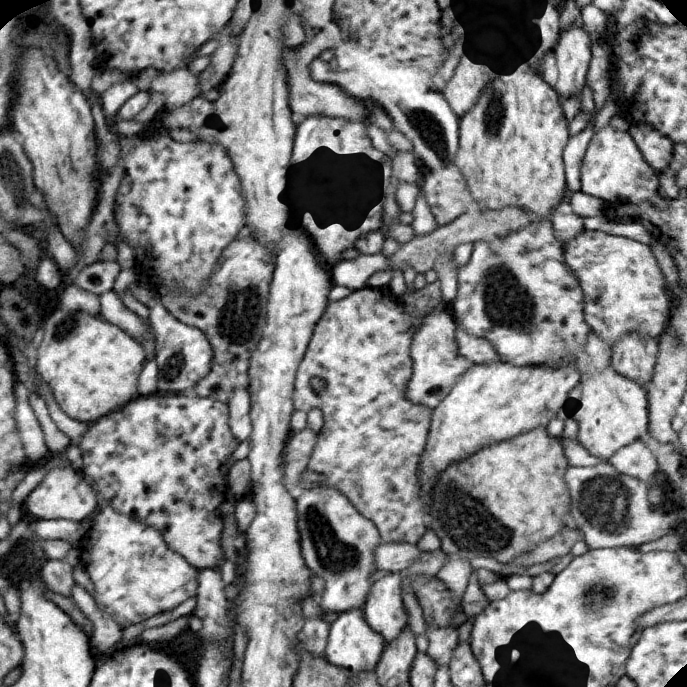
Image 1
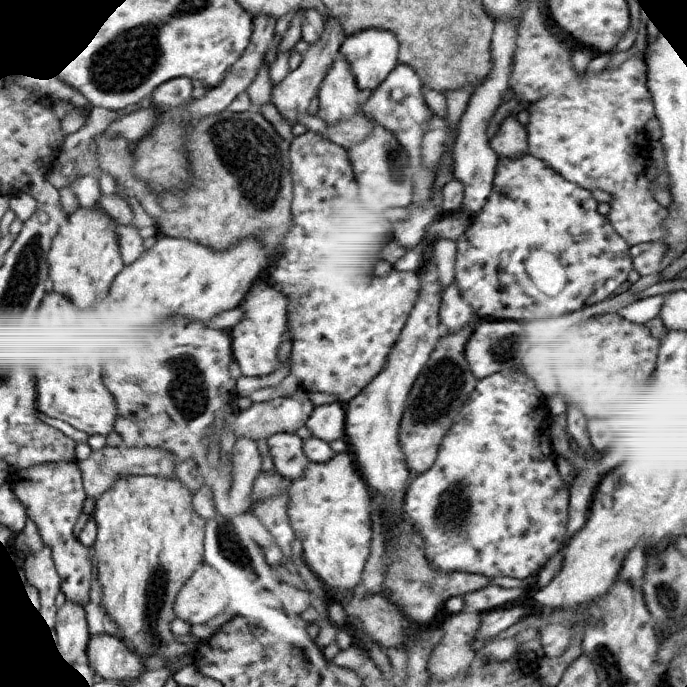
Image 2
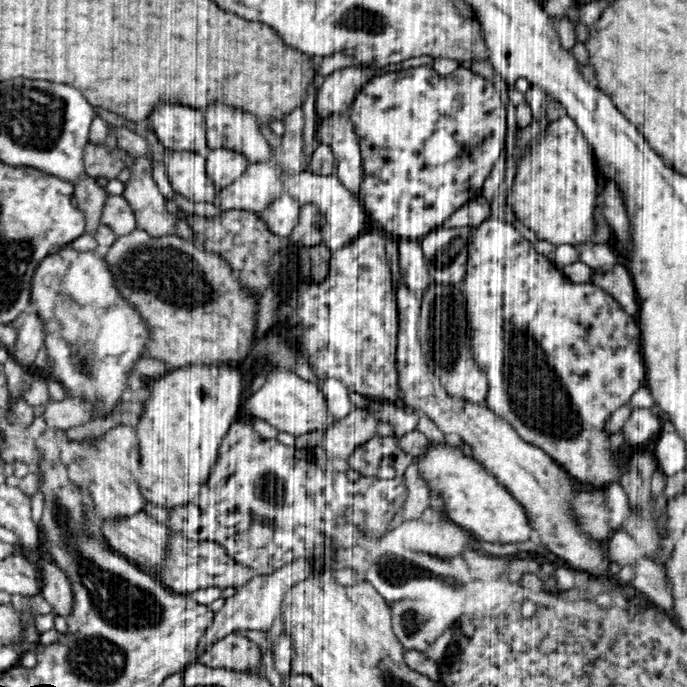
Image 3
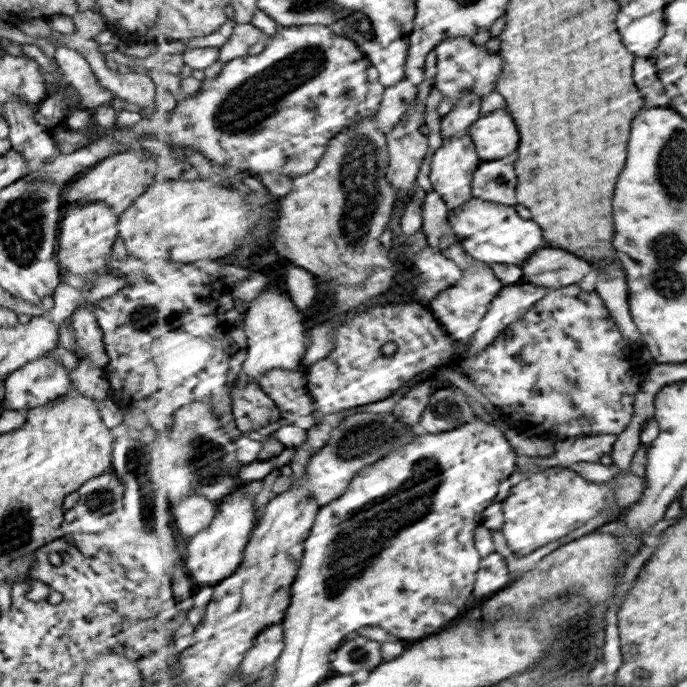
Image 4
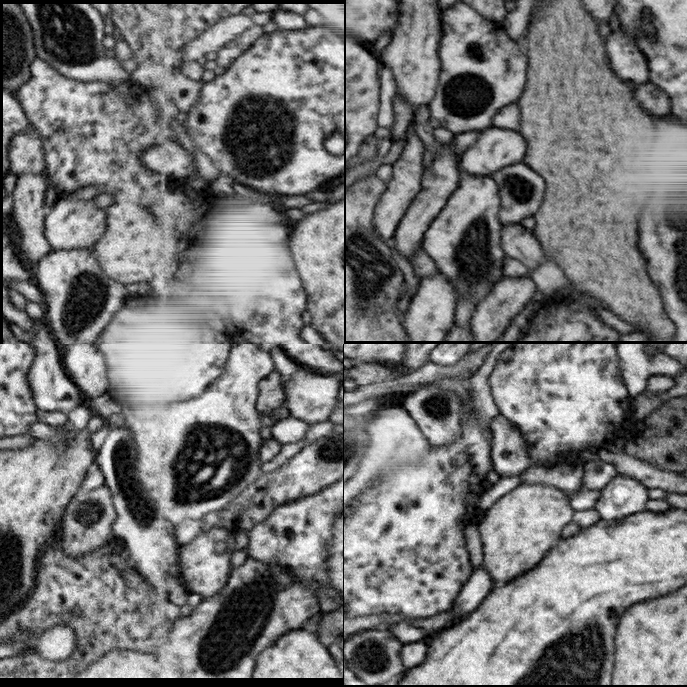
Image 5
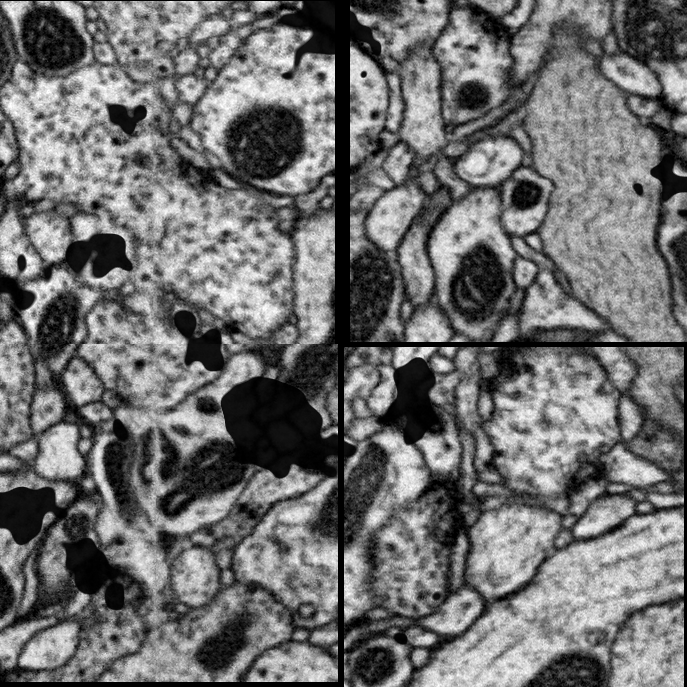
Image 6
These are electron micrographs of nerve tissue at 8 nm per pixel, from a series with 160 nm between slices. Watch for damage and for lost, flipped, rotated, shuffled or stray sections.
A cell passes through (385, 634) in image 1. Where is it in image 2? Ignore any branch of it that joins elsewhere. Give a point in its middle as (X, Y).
(340, 90)

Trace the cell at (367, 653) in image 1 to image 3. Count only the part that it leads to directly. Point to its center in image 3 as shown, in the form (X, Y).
(182, 127)

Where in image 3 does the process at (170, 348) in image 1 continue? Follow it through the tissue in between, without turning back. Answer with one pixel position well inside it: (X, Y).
(446, 249)

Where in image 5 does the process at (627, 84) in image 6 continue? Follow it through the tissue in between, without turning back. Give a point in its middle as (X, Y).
(631, 62)

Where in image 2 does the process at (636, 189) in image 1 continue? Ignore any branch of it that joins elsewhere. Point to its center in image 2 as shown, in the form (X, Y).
(51, 493)

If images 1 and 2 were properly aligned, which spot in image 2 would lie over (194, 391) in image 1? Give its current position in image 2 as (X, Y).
(498, 315)

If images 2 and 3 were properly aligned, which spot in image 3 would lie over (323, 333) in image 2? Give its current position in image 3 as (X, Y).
(321, 350)

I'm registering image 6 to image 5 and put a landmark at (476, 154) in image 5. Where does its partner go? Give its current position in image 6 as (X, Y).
(480, 155)

